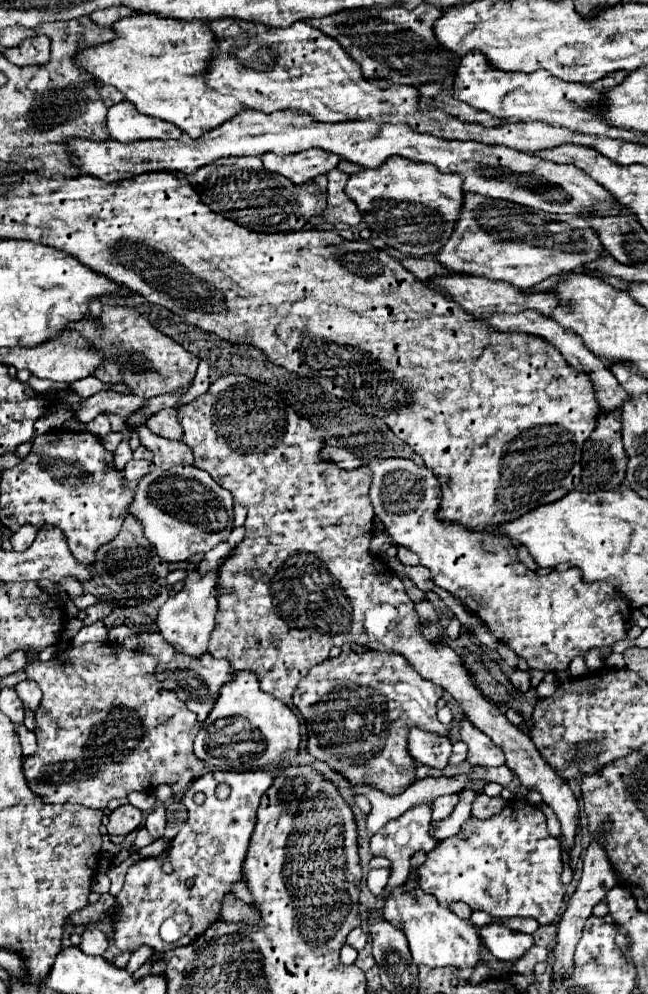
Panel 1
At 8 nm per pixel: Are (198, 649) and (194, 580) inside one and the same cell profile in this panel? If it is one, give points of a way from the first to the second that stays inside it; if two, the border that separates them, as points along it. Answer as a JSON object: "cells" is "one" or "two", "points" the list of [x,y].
{"cells":"one","points":[[203,636]]}

